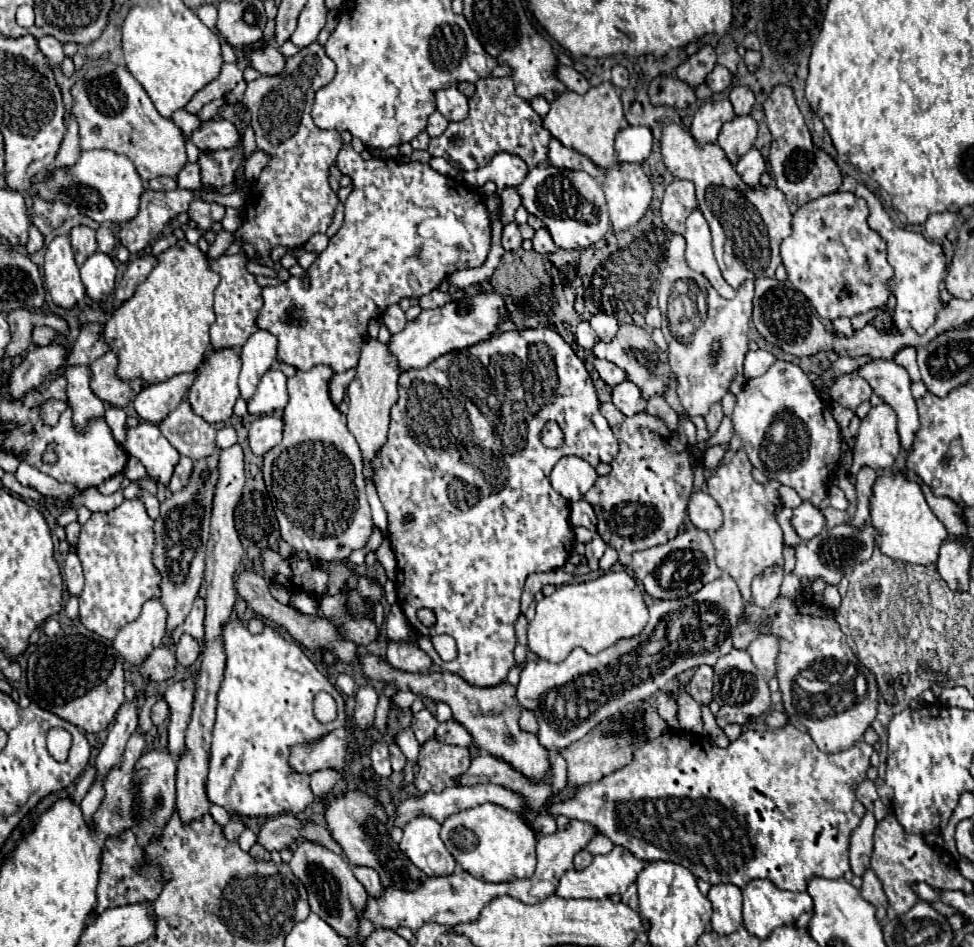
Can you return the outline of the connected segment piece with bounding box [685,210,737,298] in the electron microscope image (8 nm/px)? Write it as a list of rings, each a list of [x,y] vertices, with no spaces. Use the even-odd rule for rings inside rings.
[[[693,210],[689,214],[685,242],[687,242],[685,260],[687,260],[689,268],[703,274],[723,298],[735,298],[737,292],[723,280],[721,270],[715,262],[713,248],[711,248],[711,232],[709,232],[707,220],[703,218],[701,210]]]

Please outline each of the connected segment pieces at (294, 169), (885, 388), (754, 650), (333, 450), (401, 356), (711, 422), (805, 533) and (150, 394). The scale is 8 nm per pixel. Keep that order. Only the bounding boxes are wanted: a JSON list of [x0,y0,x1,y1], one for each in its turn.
[[245,42,341,248],[857,360,919,450],[747,636,777,680],[263,364,373,562],[389,292,509,370],[705,404,723,434],[793,502,825,540],[133,372,195,424]]

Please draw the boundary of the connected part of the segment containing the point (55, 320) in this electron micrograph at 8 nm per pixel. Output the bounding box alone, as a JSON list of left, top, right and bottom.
[5,310,67,358]

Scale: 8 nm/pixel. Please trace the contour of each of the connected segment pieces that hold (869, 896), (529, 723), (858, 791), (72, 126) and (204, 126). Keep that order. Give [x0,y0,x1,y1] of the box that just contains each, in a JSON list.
[[861,868,887,920],[519,712,537,734],[855,780,877,810],[53,118,81,166],[187,120,239,152]]

